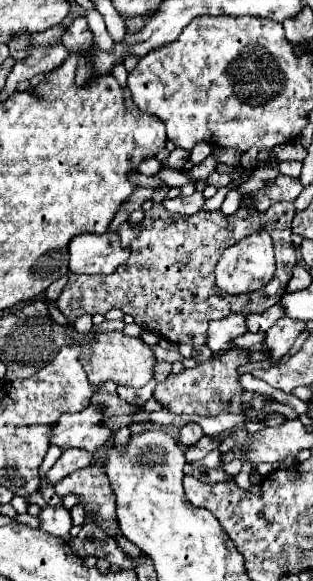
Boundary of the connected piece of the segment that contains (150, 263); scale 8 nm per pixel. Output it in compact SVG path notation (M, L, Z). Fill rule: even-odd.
M277 203L271 205L265 213L259 213L255 209L245 209L241 207L235 215L223 215L221 211L197 211L195 215L175 215L167 211L163 205L153 205L151 211L145 211L145 217L141 221L141 227L133 227L129 221L125 221L119 229L117 235L121 237L121 245L129 249L129 259L125 265L121 265L113 275L76 275L70 274L68 281L59 298L57 299L57 309L67 317L69 323L73 323L77 317L89 313L101 313L105 315L109 309L121 309L123 313L131 315L137 325L141 325L147 331L157 333L159 337L165 337L167 341L181 345L205 345L205 331L207 323L213 319L227 317L229 313L263 313L271 305L277 305L281 295L285 293L285 285L291 279L291 269L295 265L295 249L291 241L291 221L295 215L293 203ZM257 229L265 229L273 237L273 245L283 245L283 251L277 251L277 271L273 279L269 281L267 287L253 291L253 293L243 293L243 295L231 295L225 293L223 289L217 289L215 285L215 263L217 257L221 257L223 249L227 249L231 243L241 241L249 233L257 233Z

